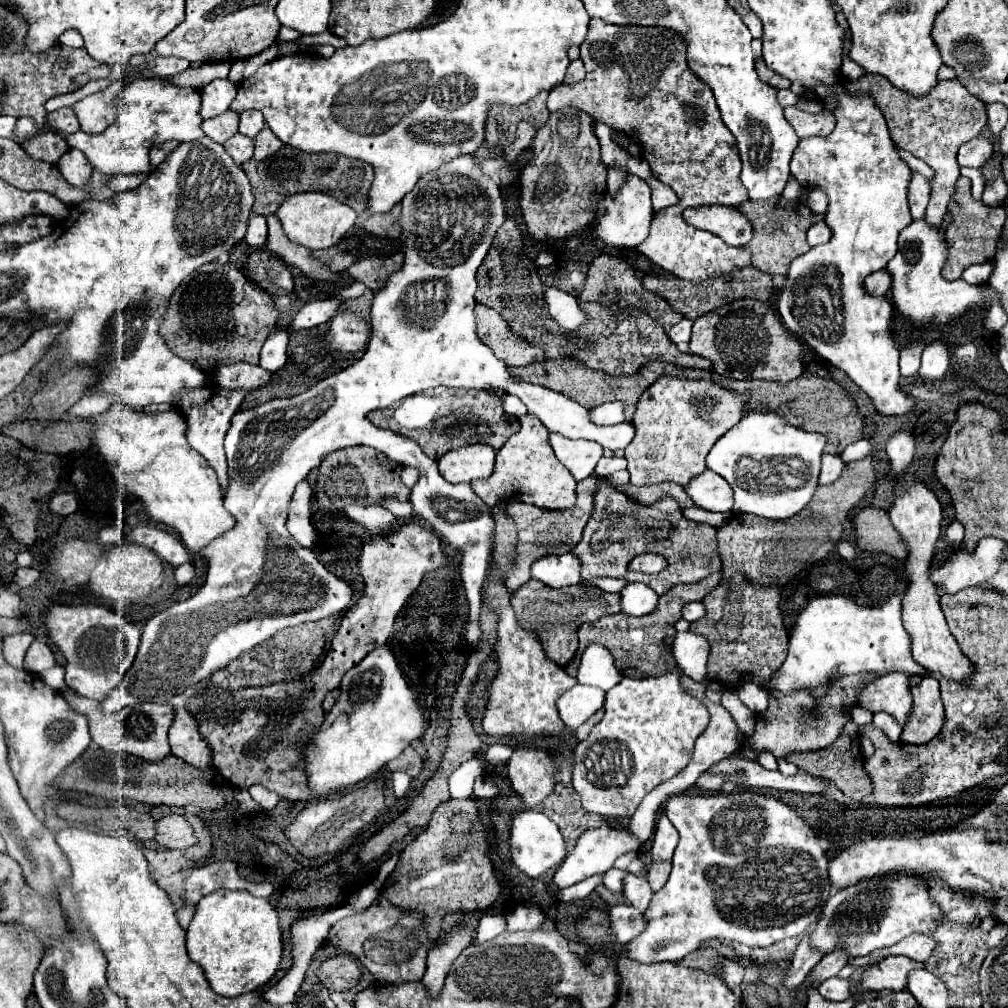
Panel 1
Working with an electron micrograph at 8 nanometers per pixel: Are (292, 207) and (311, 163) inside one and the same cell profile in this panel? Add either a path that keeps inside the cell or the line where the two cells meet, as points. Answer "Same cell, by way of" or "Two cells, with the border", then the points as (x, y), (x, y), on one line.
Two cells, with the border (275, 215), (276, 209), (289, 196), (300, 194), (301, 192), (315, 191), (334, 196), (343, 204), (354, 208), (360, 217)

